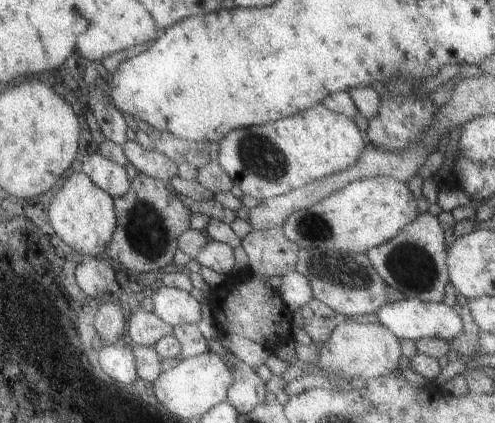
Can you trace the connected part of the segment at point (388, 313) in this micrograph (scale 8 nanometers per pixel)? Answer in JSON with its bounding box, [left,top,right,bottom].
[375,298,463,341]

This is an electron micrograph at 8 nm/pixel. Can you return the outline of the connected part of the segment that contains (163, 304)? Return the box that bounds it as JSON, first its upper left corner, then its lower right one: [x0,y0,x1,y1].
[151,286,201,327]

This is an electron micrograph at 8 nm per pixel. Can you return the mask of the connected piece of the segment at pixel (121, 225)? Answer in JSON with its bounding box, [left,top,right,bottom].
[103,172,191,273]

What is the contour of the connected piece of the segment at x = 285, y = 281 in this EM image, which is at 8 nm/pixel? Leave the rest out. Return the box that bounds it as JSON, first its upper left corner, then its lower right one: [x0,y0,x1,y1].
[275,272,312,312]

